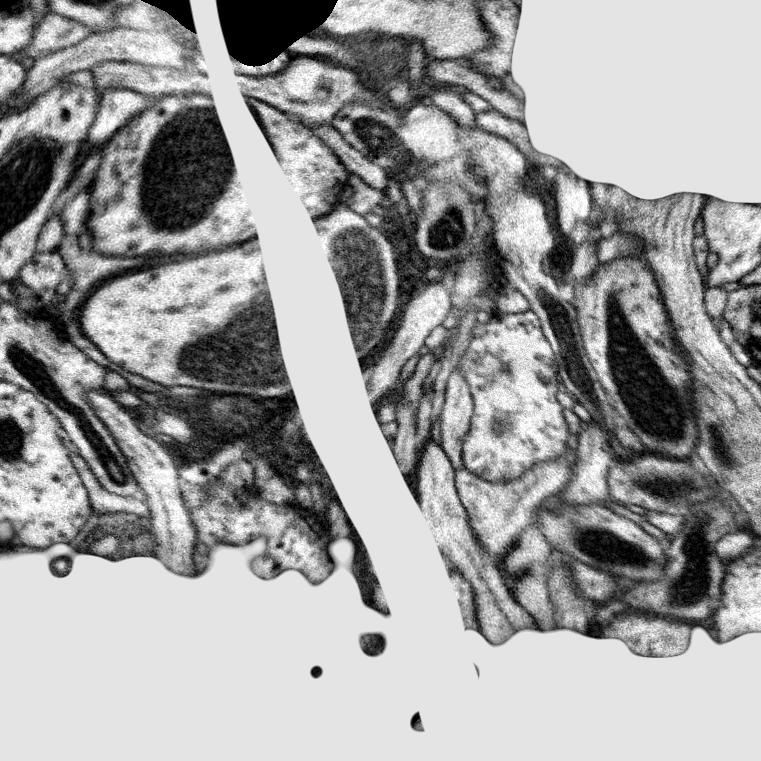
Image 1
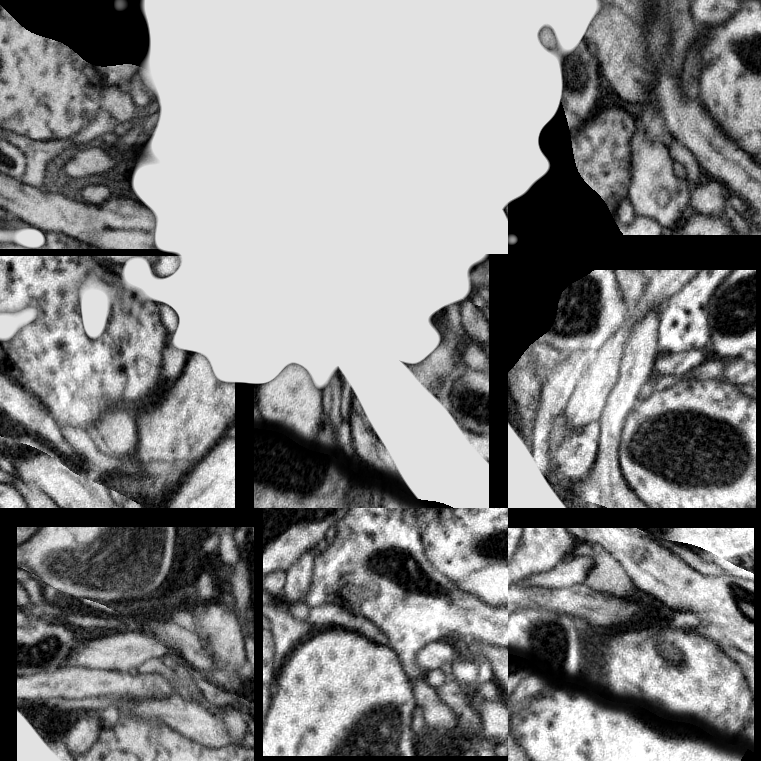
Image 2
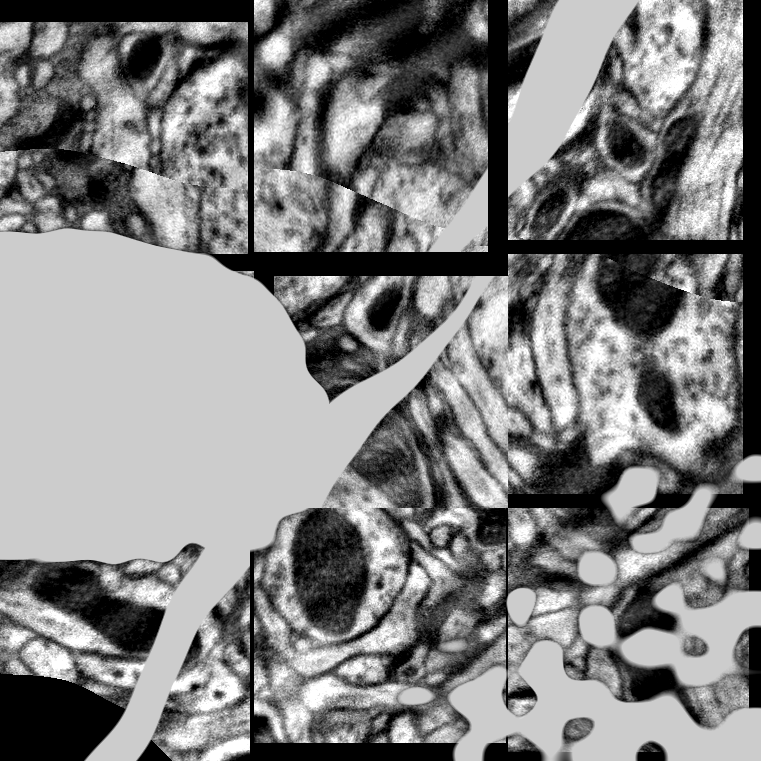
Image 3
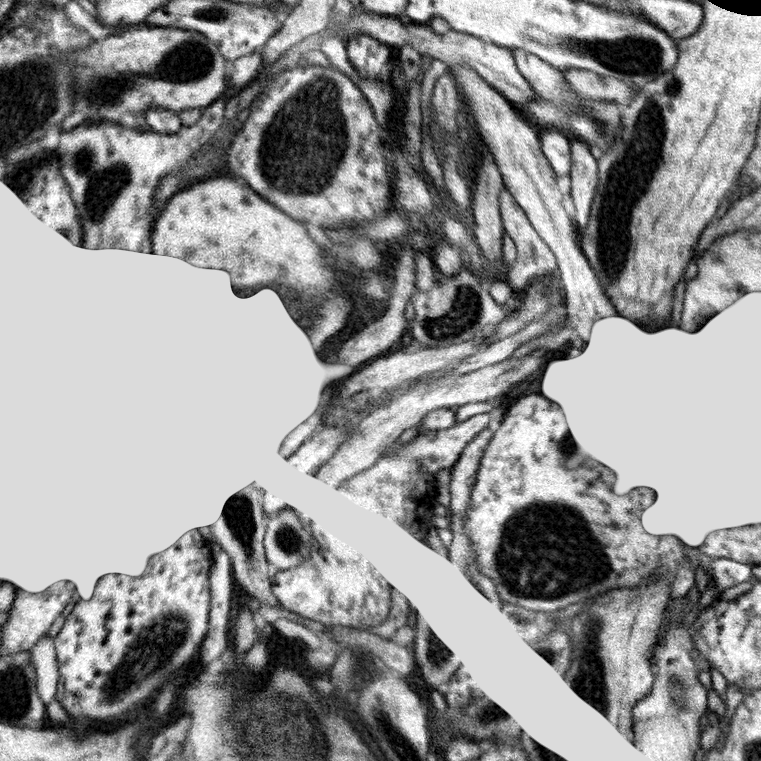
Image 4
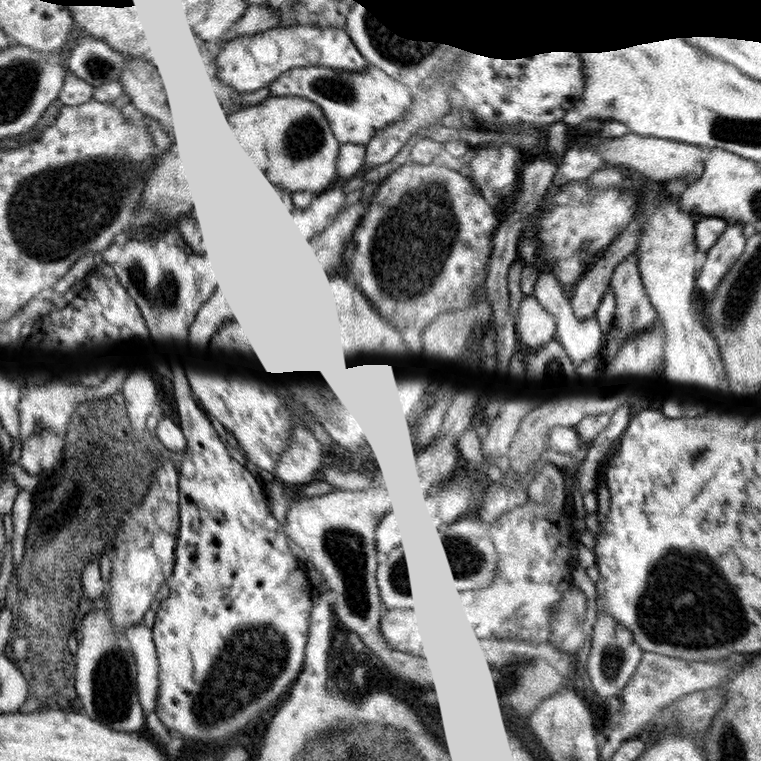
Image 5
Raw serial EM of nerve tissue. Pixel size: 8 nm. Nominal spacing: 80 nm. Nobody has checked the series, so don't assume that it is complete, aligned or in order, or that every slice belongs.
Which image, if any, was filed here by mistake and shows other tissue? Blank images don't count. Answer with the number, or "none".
none

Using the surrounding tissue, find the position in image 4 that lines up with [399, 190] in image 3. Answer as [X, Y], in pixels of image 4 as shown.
[301, 597]

